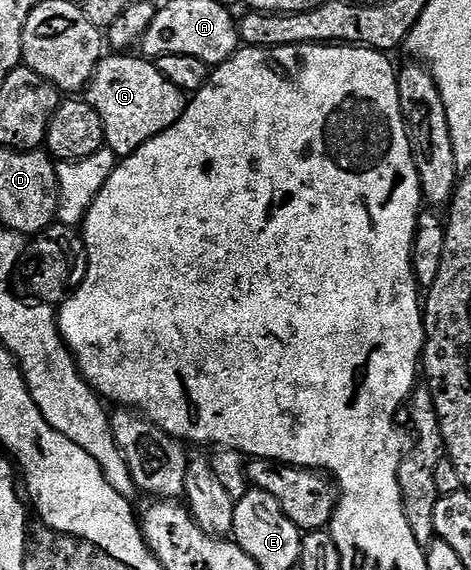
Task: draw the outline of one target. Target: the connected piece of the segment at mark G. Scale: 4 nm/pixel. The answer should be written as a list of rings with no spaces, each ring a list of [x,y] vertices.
[[[139,55],[111,56],[115,57],[104,56],[96,67],[89,86],[89,100],[97,115],[101,115],[106,148],[122,159],[161,135],[161,131],[173,127],[187,108],[188,98],[150,60]]]

